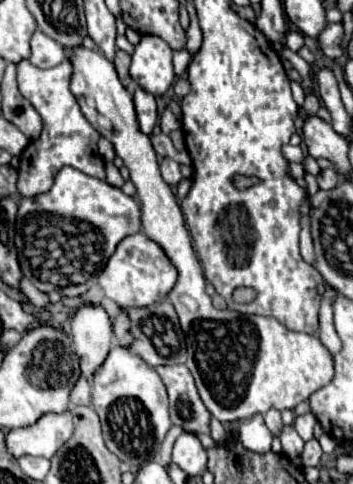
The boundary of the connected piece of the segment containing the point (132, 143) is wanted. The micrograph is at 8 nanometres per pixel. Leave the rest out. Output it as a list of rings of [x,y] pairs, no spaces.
[[[81,45],[67,49],[67,53],[73,65],[71,93],[75,95],[85,119],[113,143],[115,153],[129,169],[141,201],[143,233],[165,251],[179,271],[169,301],[173,303],[185,333],[189,353],[185,365],[195,379],[205,407],[227,427],[249,419],[251,415],[263,415],[271,407],[277,411],[295,409],[301,401],[307,401],[311,393],[333,379],[333,357],[315,335],[287,331],[273,317],[243,315],[213,307],[211,297],[205,293],[203,269],[193,251],[181,207],[159,173],[157,155],[149,135],[139,129],[133,95],[121,85],[113,63],[107,61],[103,53]]]

